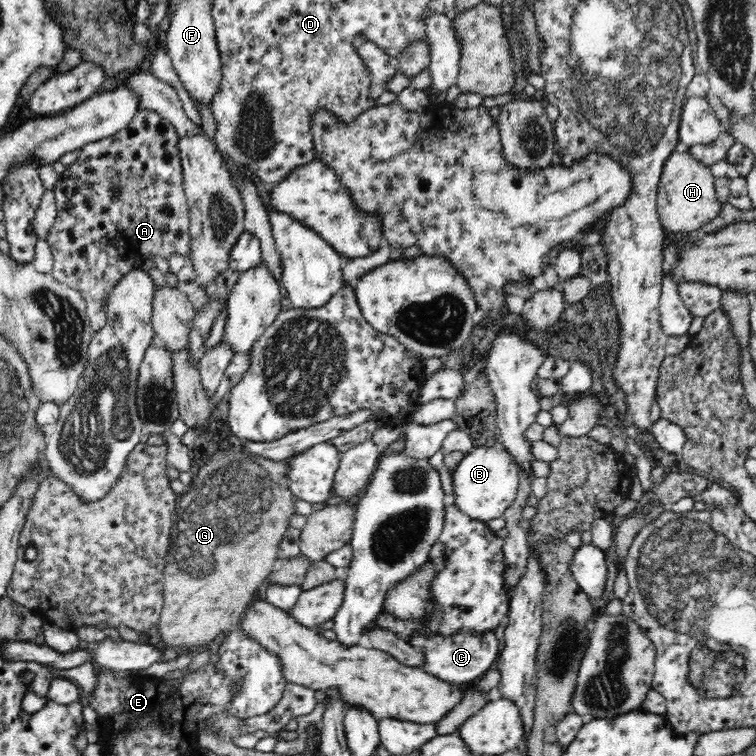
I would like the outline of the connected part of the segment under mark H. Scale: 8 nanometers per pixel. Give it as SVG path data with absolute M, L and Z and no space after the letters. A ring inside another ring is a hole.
M674 151L668 157L657 190L657 213L666 232L688 234L702 228L721 213L722 204L715 194L715 180L709 166L695 159L689 152Z

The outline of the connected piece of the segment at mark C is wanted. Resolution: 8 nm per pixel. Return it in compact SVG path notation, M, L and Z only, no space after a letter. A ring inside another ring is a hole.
M494 632L484 633L483 635L456 633L449 637L416 635L409 640L409 643L426 657L426 666L423 666L423 669L428 674L434 675L444 682L461 685L476 682L487 670L495 668L501 654L500 642Z

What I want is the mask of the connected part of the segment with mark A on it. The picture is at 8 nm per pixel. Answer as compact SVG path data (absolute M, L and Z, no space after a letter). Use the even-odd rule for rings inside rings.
M142 109L140 114L125 128L117 132L116 134L104 137L102 140L91 142L80 149L80 156L71 165L66 167L66 172L62 172L59 176L56 187L53 190L56 197L56 206L58 209L58 216L54 221L54 226L50 229L47 236L47 243L51 248L53 254L53 266L52 275L54 279L60 283L67 284L70 288L77 290L84 299L88 317L93 328L97 331L106 324L107 318L107 300L109 294L117 282L132 269L136 269L139 265L139 261L143 262L150 256L162 256L162 258L168 258L174 252L178 254L184 254L188 259L190 256L190 233L189 233L189 214L188 205L186 202L185 190L183 188L183 169L181 166L181 158L179 155L179 135L175 131L175 126L166 118L162 118L160 114L153 112L152 110ZM118 187L119 197L114 199L110 197L110 189Z

